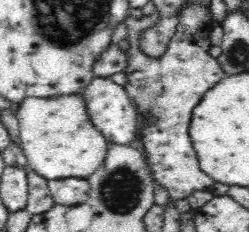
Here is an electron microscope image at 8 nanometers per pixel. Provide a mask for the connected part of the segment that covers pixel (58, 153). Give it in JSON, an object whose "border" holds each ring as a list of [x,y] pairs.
{"border":[[[80,94],[55,98],[27,98],[16,112],[19,122],[19,145],[29,171],[43,177],[45,182],[61,179],[85,179],[95,173],[105,161],[108,140],[99,133],[87,117],[87,110]]]}

